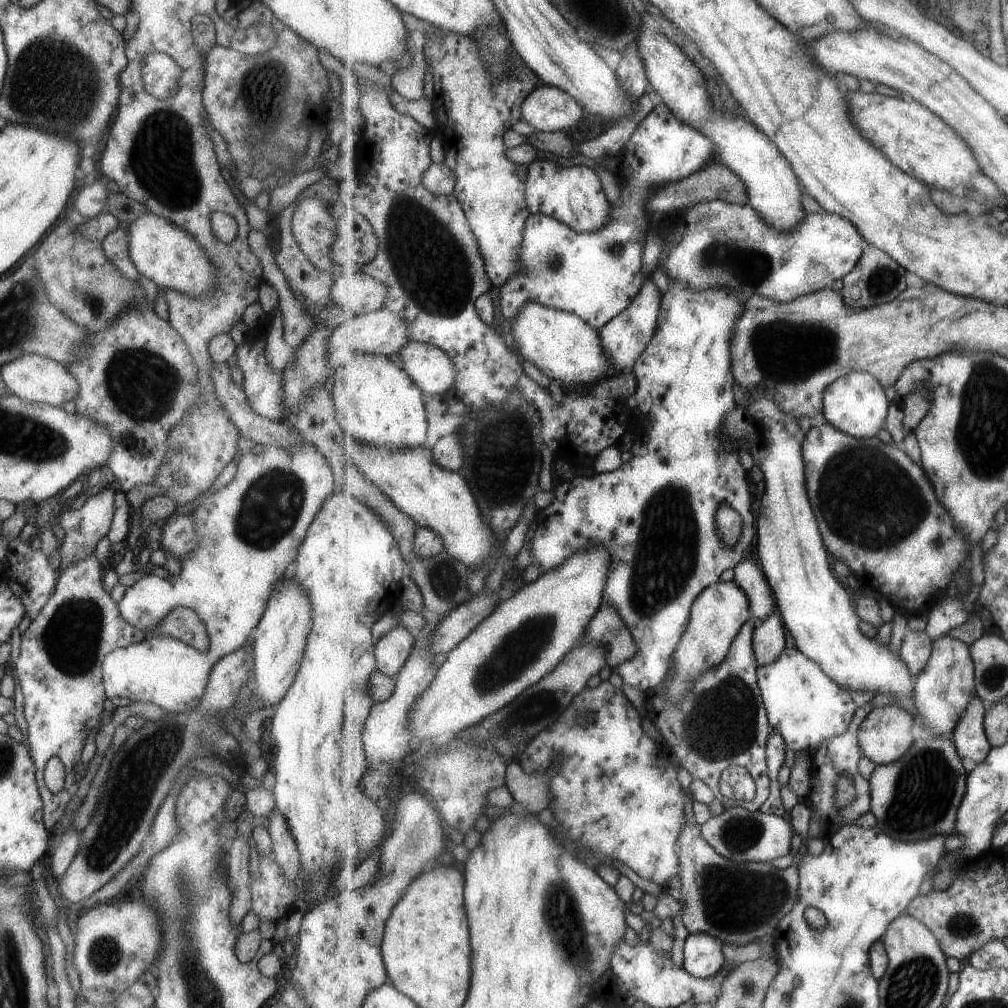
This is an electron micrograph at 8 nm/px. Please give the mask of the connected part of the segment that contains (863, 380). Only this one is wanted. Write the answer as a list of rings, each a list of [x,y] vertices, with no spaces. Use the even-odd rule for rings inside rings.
[[[856,372],[840,378],[832,387],[829,387],[825,397],[825,418],[829,423],[843,432],[860,439],[877,437],[890,417],[892,400],[883,383],[870,372]]]

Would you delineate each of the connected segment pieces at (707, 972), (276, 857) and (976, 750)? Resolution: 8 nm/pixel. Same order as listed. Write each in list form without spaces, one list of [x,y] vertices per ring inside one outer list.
[[[691,933],[684,948],[684,969],[694,978],[707,979],[718,974],[726,962],[723,940],[708,933]]]
[[[276,806],[267,817],[270,821],[267,830],[272,840],[273,860],[288,879],[295,879],[302,872],[302,867],[296,842],[285,817]]]
[[[979,694],[973,696],[969,708],[960,720],[952,736],[952,740],[958,746],[963,758],[971,758],[973,761],[982,763],[993,752],[994,746],[988,737],[987,717],[990,706]]]

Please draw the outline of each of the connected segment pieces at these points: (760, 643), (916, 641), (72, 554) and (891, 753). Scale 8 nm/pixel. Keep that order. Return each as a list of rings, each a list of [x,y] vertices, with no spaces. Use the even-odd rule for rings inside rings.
[[[772,614],[766,621],[760,622],[755,633],[755,650],[759,664],[767,666],[777,662],[786,650],[788,629],[783,616]]]
[[[908,629],[901,655],[907,660],[907,664],[915,674],[918,680],[921,673],[929,666],[931,657],[933,656],[934,640],[926,631],[918,632],[918,630]]]
[[[110,488],[102,489],[96,496],[90,496],[80,510],[64,508],[59,514],[59,525],[66,531],[60,550],[59,573],[78,563],[82,558],[95,552],[98,542],[108,535],[114,514],[115,492]]]
[[[890,704],[874,709],[859,731],[859,740],[865,755],[874,760],[879,766],[900,761],[917,742],[914,738],[915,720],[915,715],[912,716],[908,710],[898,704]]]

